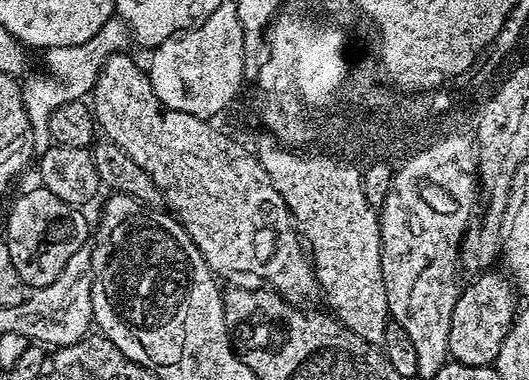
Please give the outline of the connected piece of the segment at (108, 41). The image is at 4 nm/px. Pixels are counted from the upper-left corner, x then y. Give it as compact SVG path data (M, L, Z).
M117 18L104 22L104 26L95 36L88 38L88 42L80 42L80 46L56 46L45 49L46 68L51 76L25 77L21 85L24 110L28 114L30 123L30 138L35 153L41 154L48 151L51 146L48 122L52 118L54 109L64 106L64 102L83 99L93 89L104 62L116 52L121 52L131 43L132 37L125 24Z

